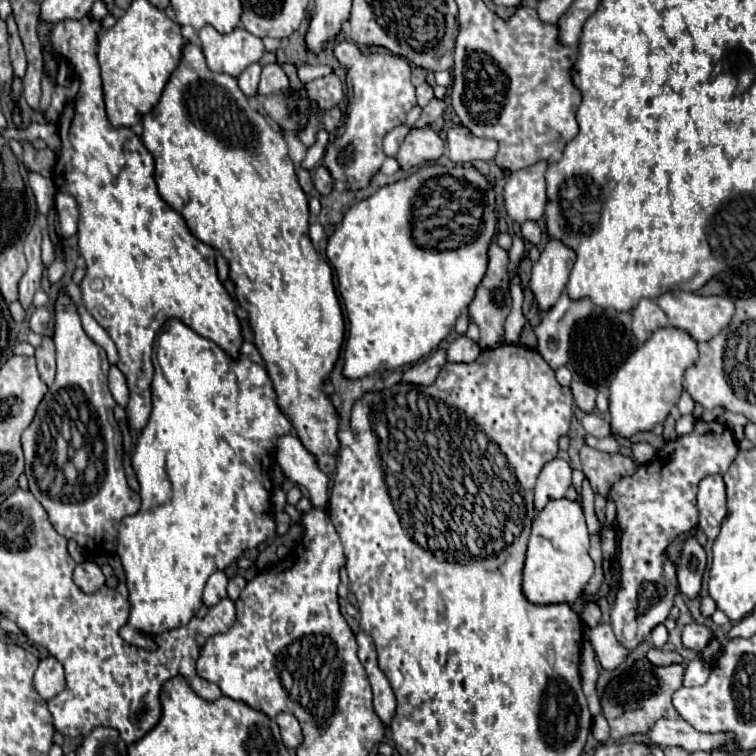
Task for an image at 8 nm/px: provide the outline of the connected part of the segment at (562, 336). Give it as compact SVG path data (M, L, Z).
M564 290L556 306L552 306L548 314L542 316L540 322L534 326L534 334L538 338L536 350L550 364L552 370L566 366L570 328L576 320L580 320L582 316L588 316L590 312L592 312L590 298L572 300Z

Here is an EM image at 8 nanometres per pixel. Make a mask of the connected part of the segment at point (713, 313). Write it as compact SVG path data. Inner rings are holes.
M676 290L656 298L656 304L666 312L672 326L690 332L696 342L714 338L728 326L734 314L734 302L720 296L700 296L694 292Z

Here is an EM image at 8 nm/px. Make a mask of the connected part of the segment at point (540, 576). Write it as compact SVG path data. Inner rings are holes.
M568 498L550 500L536 514L536 522L532 524L522 580L526 598L534 604L554 604L554 602L574 604L582 588L594 574L594 560L590 558L588 548L590 548L590 534L586 528L580 502Z

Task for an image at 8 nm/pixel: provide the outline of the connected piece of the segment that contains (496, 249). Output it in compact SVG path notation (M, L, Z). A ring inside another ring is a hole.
M490 244L488 256L490 256L488 272L486 272L484 280L480 282L476 296L470 304L470 318L480 328L480 340L478 340L480 348L494 348L494 346L504 344L504 322L512 310L512 298L508 294L508 290L510 290L508 288L508 252L502 250L498 244Z

